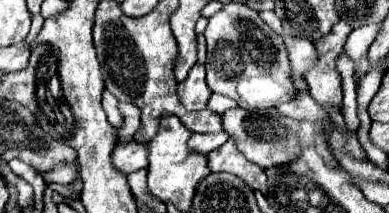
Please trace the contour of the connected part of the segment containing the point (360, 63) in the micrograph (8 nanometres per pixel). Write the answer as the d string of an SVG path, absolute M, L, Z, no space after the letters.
M372 25L358 27L358 29L354 29L348 35L348 41L344 45L344 53L354 59L354 63L356 63L356 77L364 75L368 71L368 67L370 67L368 57L366 57L370 43L372 43Z

